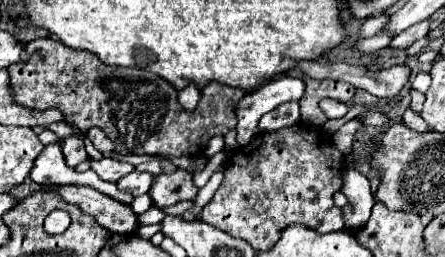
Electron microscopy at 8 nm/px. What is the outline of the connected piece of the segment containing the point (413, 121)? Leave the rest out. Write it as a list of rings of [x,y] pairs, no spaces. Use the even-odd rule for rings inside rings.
[[[409,106],[409,108],[405,110],[405,114],[403,114],[403,122],[405,122],[409,128],[415,128],[417,132],[427,130],[427,124],[425,124],[425,120],[421,118],[421,114],[415,112],[411,106]]]

